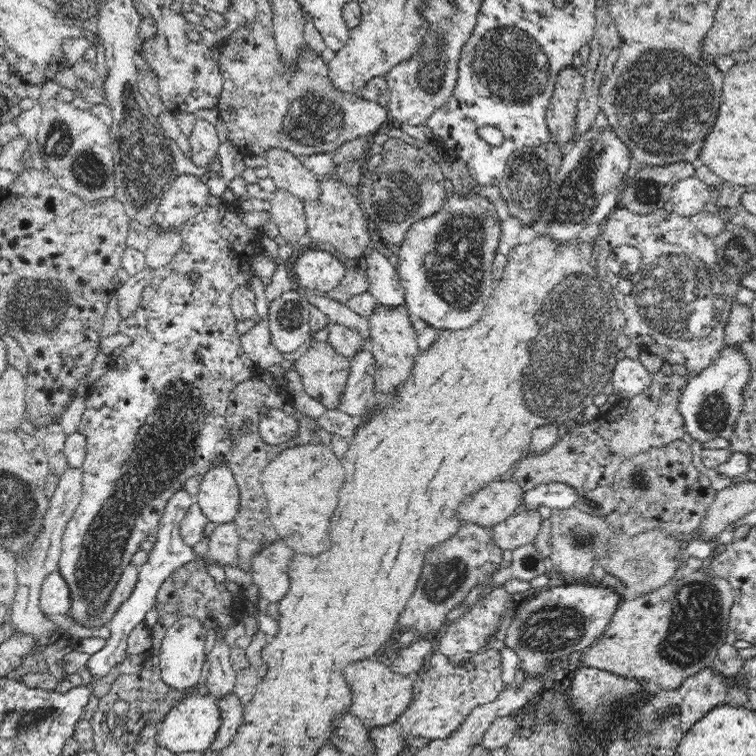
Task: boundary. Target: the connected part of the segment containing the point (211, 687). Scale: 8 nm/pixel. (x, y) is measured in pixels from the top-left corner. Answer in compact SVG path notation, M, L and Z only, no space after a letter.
M216 638L214 649L209 651L208 659L210 674L208 676L208 691L217 700L228 698L235 694L237 670L230 661L231 649L223 642L223 638Z

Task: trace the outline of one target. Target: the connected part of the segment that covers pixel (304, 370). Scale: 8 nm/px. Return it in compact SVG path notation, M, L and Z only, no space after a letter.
M329 341L313 342L308 350L295 362L295 370L300 374L306 392L320 400L327 409L336 409L338 398L346 388L351 362L334 351Z

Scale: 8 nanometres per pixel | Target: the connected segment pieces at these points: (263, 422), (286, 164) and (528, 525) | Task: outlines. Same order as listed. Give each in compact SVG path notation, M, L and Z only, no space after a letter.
M263 408L256 421L259 427L260 441L276 446L294 438L300 429L298 418L282 408Z
M278 148L268 150L266 158L270 169L269 178L274 179L279 188L304 201L320 197L320 178L304 166L303 158Z
M525 509L510 515L504 522L492 527L492 539L503 551L513 551L533 542L538 534L542 516L536 509Z

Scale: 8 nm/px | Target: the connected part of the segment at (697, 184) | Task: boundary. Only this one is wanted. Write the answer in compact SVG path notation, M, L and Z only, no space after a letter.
M696 177L676 181L670 198L674 205L673 213L688 218L695 216L705 211L714 196L714 189Z

